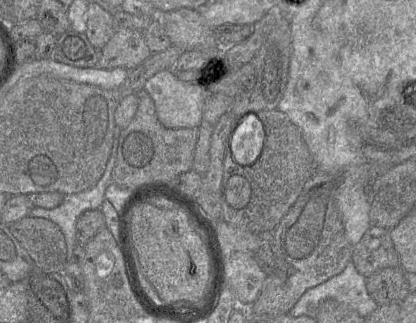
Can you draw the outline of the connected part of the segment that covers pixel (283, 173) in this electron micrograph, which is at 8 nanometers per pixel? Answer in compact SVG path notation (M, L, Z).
M273 109L258 111L256 115L265 131L259 158L252 165L242 166L234 160L229 144L225 150L221 185L222 220L255 234L269 235L294 204L316 167L300 130L285 113Z

